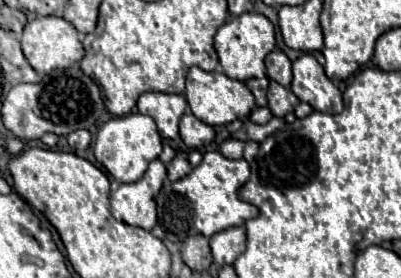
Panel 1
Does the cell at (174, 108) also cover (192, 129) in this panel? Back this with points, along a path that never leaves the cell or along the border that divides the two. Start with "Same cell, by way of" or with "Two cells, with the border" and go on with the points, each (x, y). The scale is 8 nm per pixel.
Two cells, with the border (179, 140), (179, 124), (181, 118), (183, 117), (183, 114), (186, 114), (186, 111), (189, 110)

